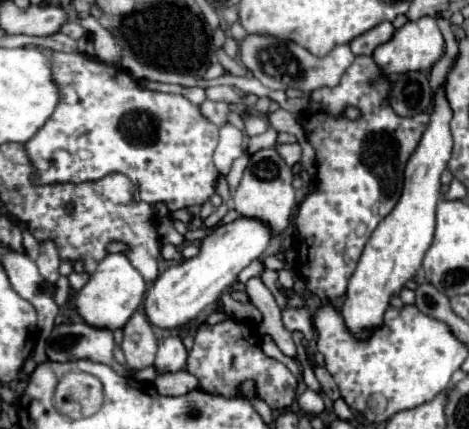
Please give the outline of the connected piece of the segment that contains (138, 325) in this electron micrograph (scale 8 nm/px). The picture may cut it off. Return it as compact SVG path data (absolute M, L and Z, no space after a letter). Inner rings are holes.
M137 311L125 325L125 337L121 349L131 369L143 369L155 363L157 337L153 333L153 325L145 319L143 313Z

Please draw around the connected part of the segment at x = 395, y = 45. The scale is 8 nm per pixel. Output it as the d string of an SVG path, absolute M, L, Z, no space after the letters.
M421 17L417 21L405 23L401 29L397 29L395 35L387 43L379 45L373 51L373 59L387 75L407 73L407 71L427 71L443 57L443 53L445 53L443 49L445 49L445 41L437 27L435 17Z

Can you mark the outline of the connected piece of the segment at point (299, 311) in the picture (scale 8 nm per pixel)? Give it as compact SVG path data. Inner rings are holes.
M285 307L281 315L283 325L287 330L302 332L308 341L314 339L315 331L307 307Z

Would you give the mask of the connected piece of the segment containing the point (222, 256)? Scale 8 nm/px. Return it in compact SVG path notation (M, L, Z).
M245 217L227 223L219 227L215 233L207 235L201 241L197 257L185 259L183 263L169 267L155 279L153 289L151 287L147 289L145 311L149 321L153 325L173 329L177 325L195 319L207 305L217 301L223 295L223 291L235 285L237 275L265 251L265 247L271 241L269 237L271 233L261 221L245 219Z

